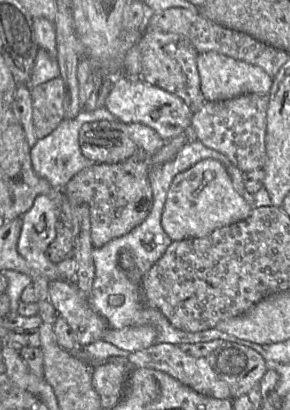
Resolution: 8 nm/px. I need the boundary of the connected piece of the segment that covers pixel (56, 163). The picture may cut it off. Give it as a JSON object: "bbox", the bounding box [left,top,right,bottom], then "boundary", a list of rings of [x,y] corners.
{"bbox":[30,107,117,189],"boundary":[[[105,107],[94,111],[82,109],[75,118],[63,119],[49,135],[38,139],[30,150],[32,166],[36,174],[48,180],[53,187],[63,189],[78,172],[97,164],[82,154],[79,145],[79,130],[84,123],[101,120],[114,121],[117,119]]]}

